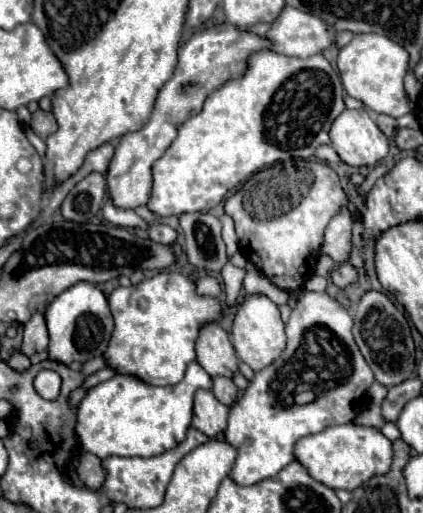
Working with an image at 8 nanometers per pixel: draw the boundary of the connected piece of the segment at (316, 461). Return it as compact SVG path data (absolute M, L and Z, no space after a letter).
M355 423L327 427L325 431L307 435L295 443L295 459L307 469L307 473L315 481L331 489L357 489L375 473L387 473L387 469L391 467L391 457L393 451L387 437L383 437L373 427L359 427Z

